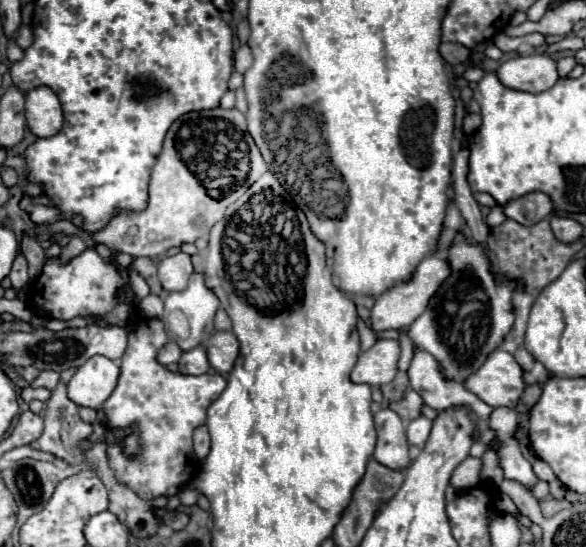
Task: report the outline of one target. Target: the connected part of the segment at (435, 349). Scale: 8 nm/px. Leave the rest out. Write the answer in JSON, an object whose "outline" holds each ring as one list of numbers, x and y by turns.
{"outline":[[462,234,456,236,448,250,452,274,432,296,422,316,408,328,408,338,422,350,430,352,444,368,444,374,454,380,464,380,476,372,486,356,510,334,514,324,512,292,514,282,496,284,488,272,490,254,476,244,466,244]]}

